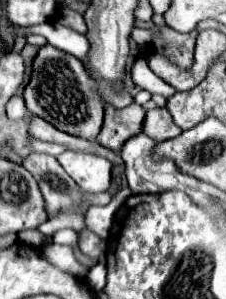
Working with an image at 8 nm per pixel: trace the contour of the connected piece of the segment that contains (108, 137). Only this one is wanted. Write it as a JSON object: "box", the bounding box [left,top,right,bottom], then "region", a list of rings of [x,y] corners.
{"box":[97,103,145,153],"region":[[[131,103],[125,109],[105,109],[105,123],[97,137],[97,143],[119,153],[119,149],[125,145],[129,137],[135,137],[143,133],[143,117],[145,109],[137,103]]]}

